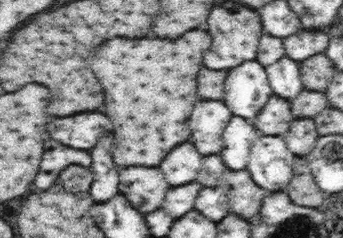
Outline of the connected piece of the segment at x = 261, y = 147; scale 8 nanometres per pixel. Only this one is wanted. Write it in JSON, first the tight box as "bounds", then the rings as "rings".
{"bounds":[247,136,296,190],"rings":[[[259,136],[252,145],[247,169],[258,186],[266,190],[282,190],[294,176],[296,156],[283,138]]]}

